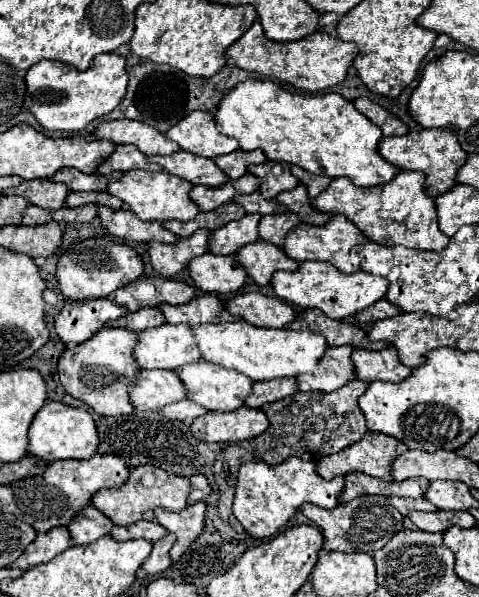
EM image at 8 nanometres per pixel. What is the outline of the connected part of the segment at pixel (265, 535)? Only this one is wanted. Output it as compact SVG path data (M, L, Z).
M288 458L276 466L270 466L262 460L244 462L238 468L232 514L240 520L240 524L252 538L268 540L288 522L288 518L294 516L294 512L304 502L312 502L322 508L336 508L338 494L342 488L344 488L344 476L324 480L318 476L314 462L304 462L300 458Z

